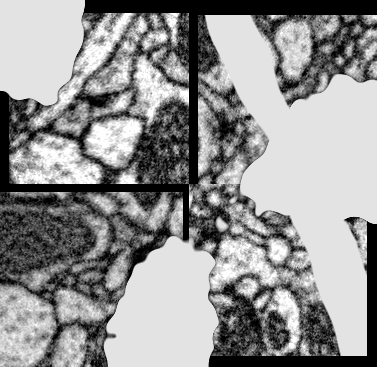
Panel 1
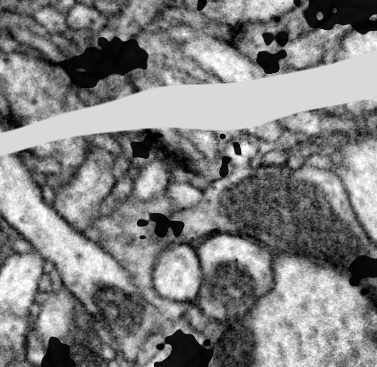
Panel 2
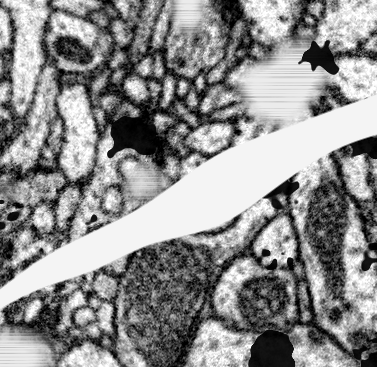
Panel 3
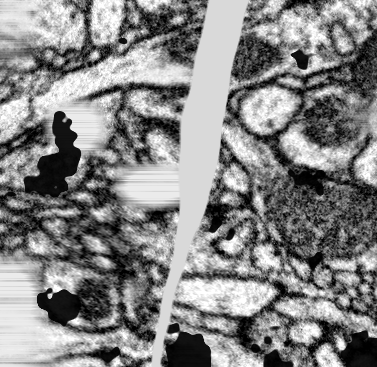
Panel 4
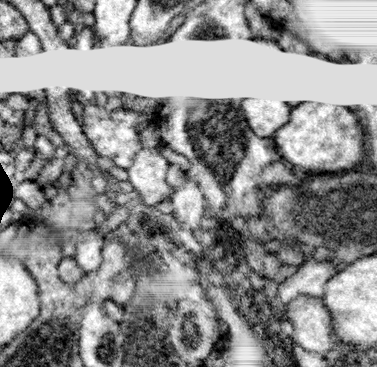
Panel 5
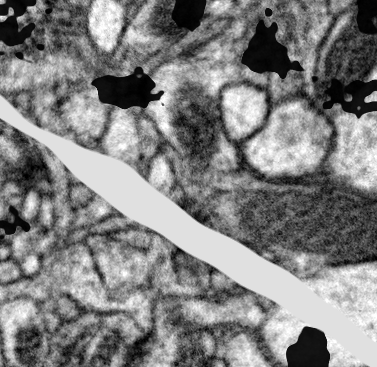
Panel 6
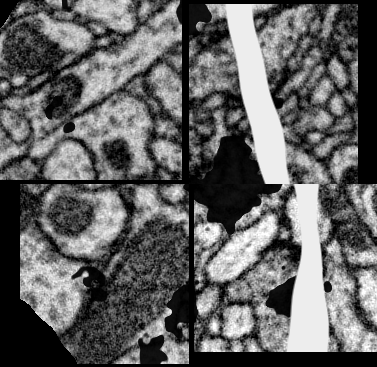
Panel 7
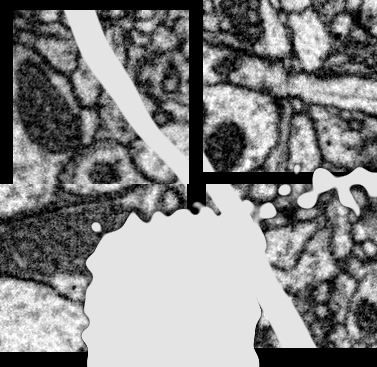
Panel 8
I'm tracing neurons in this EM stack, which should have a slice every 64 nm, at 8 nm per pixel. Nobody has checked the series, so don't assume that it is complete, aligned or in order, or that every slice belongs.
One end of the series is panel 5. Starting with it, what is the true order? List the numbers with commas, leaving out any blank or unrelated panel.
5, 1, 6, 8, 7, 2, 4, 3

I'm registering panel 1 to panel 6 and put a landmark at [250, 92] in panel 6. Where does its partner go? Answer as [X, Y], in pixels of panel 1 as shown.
[111, 122]

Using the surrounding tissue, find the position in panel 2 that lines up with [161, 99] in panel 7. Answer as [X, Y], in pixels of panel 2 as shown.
[98, 198]

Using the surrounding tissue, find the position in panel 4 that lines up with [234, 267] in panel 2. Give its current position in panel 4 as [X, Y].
[327, 138]

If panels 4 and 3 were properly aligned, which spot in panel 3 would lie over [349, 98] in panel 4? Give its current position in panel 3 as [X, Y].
[284, 314]

